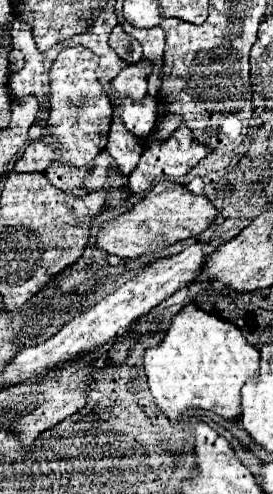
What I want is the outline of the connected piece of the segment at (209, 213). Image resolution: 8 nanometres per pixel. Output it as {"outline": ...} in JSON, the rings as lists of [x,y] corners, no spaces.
{"outline":[[[164,180],[152,186],[148,196],[138,200],[128,212],[118,214],[116,218],[104,222],[102,228],[98,230],[96,246],[120,258],[136,258],[160,246],[168,246],[178,240],[200,234],[210,226],[214,218],[216,218],[216,210],[206,196],[194,196],[182,184]]]}

